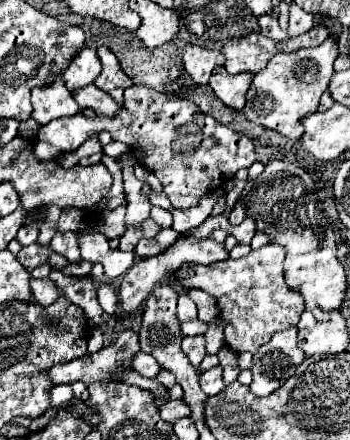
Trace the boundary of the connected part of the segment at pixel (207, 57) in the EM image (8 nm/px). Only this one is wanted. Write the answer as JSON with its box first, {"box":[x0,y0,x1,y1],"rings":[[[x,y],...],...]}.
{"box":[183,43,225,85],"rings":[[[187,43],[183,47],[183,67],[197,85],[209,83],[213,67],[223,63],[225,63],[225,57],[221,55],[221,51],[209,51],[193,43]]]}

